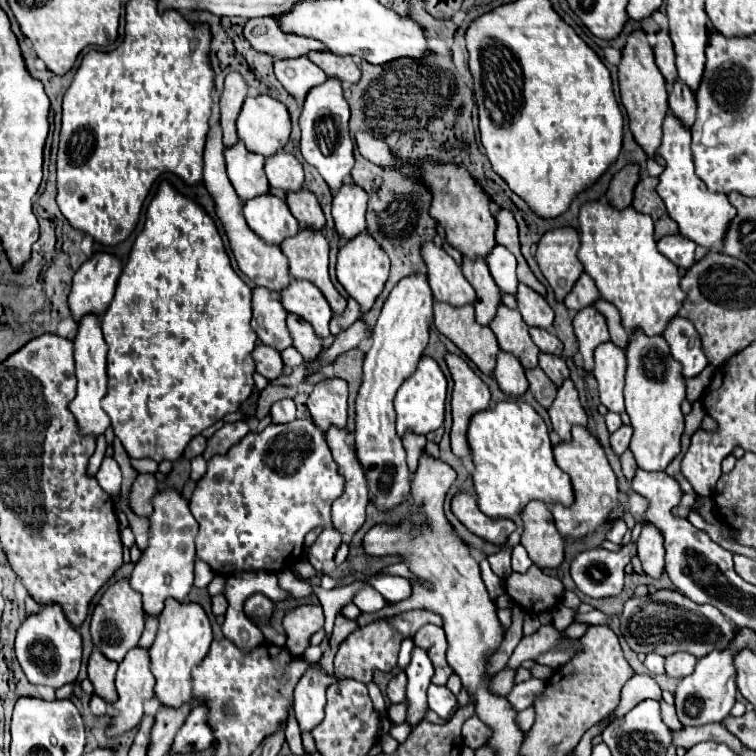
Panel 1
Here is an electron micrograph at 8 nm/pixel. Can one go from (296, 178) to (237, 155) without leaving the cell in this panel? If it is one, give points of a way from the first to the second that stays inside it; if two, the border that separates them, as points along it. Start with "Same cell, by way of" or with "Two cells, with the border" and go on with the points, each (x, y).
Two cells, with the border (265, 158), (264, 172), (266, 173), (268, 182), (270, 183), (271, 187)

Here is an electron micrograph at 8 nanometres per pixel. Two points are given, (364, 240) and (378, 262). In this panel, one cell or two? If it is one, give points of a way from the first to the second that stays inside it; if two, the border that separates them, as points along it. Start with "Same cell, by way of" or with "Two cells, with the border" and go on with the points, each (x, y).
Same cell, by way of (373, 262)

